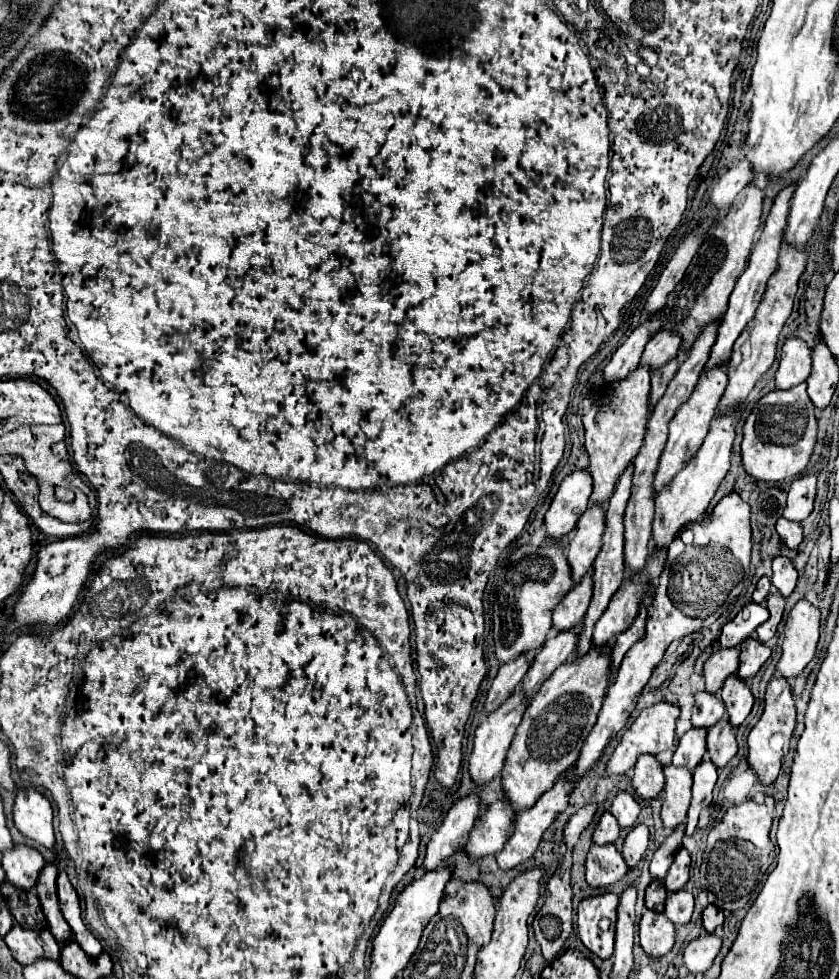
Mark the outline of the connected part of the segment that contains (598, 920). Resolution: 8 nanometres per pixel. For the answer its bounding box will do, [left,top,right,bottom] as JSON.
[577,893,619,959]

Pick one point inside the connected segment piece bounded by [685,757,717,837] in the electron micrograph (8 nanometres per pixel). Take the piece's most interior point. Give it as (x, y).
(705, 775)

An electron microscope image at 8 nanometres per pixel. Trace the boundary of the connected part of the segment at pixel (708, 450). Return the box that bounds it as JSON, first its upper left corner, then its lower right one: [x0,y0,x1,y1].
[651,413,739,551]

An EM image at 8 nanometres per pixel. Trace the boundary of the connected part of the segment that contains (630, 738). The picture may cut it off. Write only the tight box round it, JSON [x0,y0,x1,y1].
[607,703,679,775]

